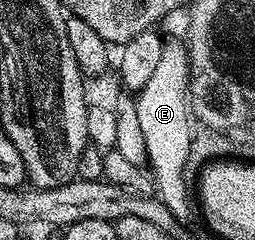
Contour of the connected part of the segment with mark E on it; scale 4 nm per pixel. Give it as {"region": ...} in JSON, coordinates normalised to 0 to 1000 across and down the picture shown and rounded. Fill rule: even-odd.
{"region":[[[722,171],[647,175],[639,217],[624,233],[624,267],[608,300],[592,300],[592,333],[533,396],[537,463],[545,467],[545,521],[561,533],[561,583],[576,600],[576,692],[608,746],[608,792],[639,850],[671,867],[698,925],[737,929],[741,808],[749,825],[745,763],[725,754],[733,650],[749,617],[757,542],[749,538],[749,463],[741,454],[741,217]]]}

